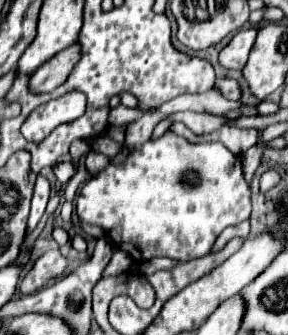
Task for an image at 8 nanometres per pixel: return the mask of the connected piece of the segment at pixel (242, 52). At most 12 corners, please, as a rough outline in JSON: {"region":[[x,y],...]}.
{"region":[[240,29],[220,51],[220,65],[244,69],[256,29]]}

